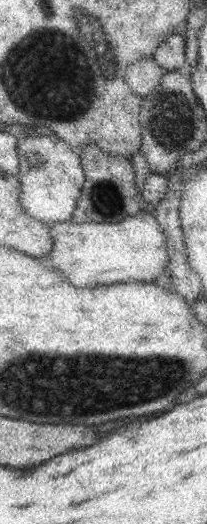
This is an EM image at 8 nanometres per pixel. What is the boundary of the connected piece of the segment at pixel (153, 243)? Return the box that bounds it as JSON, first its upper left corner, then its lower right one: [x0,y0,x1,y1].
[43,211,169,289]

